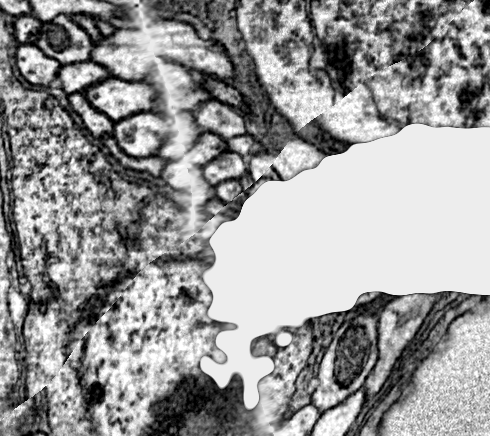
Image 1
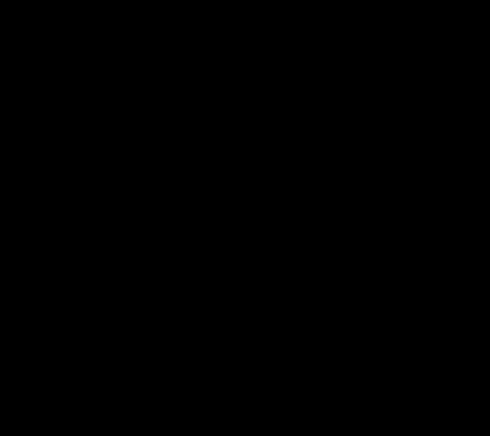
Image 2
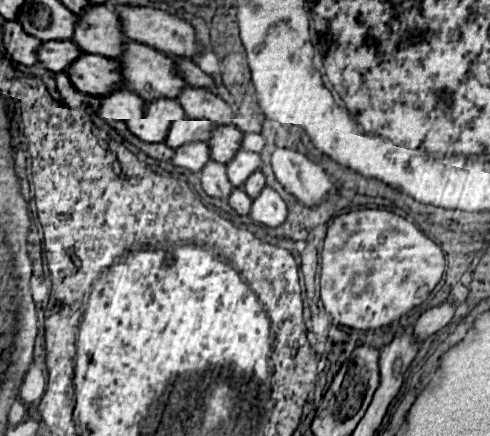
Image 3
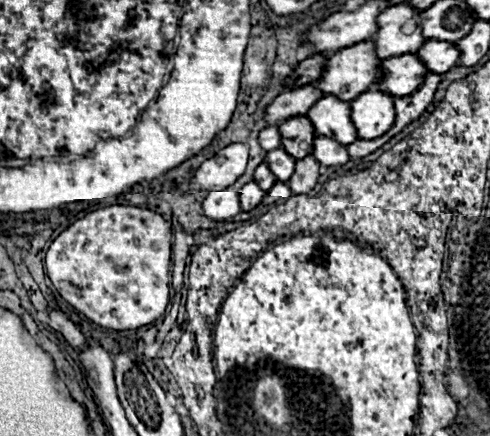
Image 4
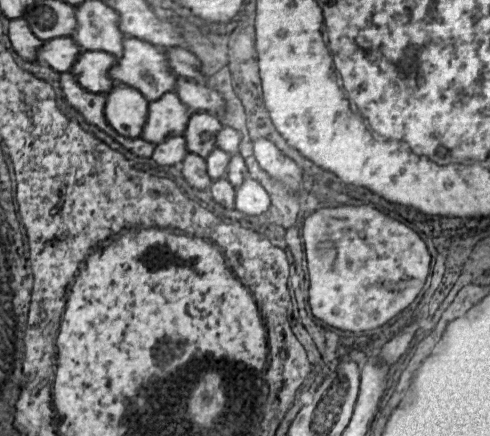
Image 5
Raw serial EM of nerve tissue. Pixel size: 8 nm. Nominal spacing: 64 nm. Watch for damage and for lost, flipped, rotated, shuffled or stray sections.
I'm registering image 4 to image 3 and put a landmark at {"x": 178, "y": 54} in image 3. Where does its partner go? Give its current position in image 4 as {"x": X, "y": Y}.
{"x": 311, "y": 57}

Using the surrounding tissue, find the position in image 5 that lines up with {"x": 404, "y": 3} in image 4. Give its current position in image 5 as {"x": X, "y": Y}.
{"x": 99, "y": 3}

